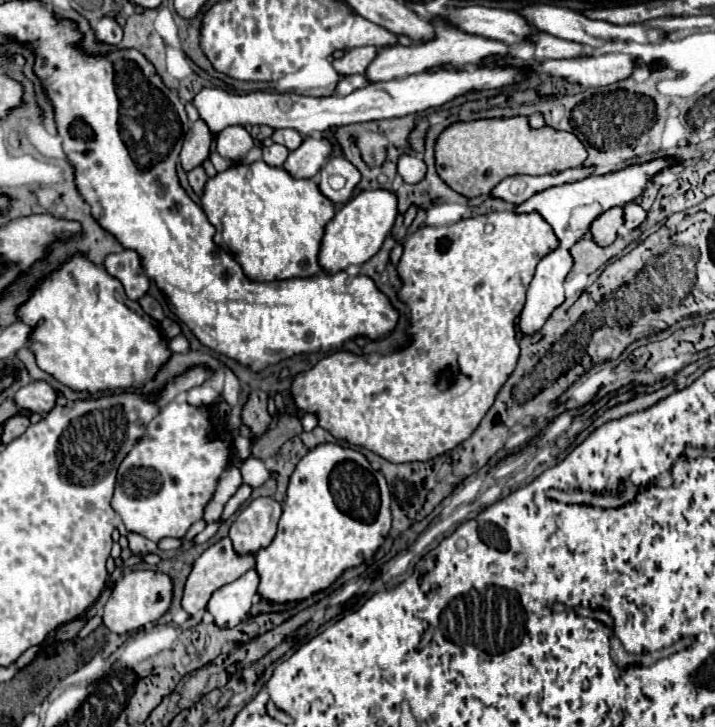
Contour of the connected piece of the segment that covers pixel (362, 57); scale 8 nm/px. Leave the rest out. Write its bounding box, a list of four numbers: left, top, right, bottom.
[332,46,378,76]

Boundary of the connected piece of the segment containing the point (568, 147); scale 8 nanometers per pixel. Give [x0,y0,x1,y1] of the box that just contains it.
[436,116,586,198]

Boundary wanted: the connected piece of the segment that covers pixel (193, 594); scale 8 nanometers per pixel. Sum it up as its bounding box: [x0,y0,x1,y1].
[182,537,256,616]

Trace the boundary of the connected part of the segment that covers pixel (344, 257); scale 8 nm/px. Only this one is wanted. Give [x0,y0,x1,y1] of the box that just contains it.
[318,190,398,274]

